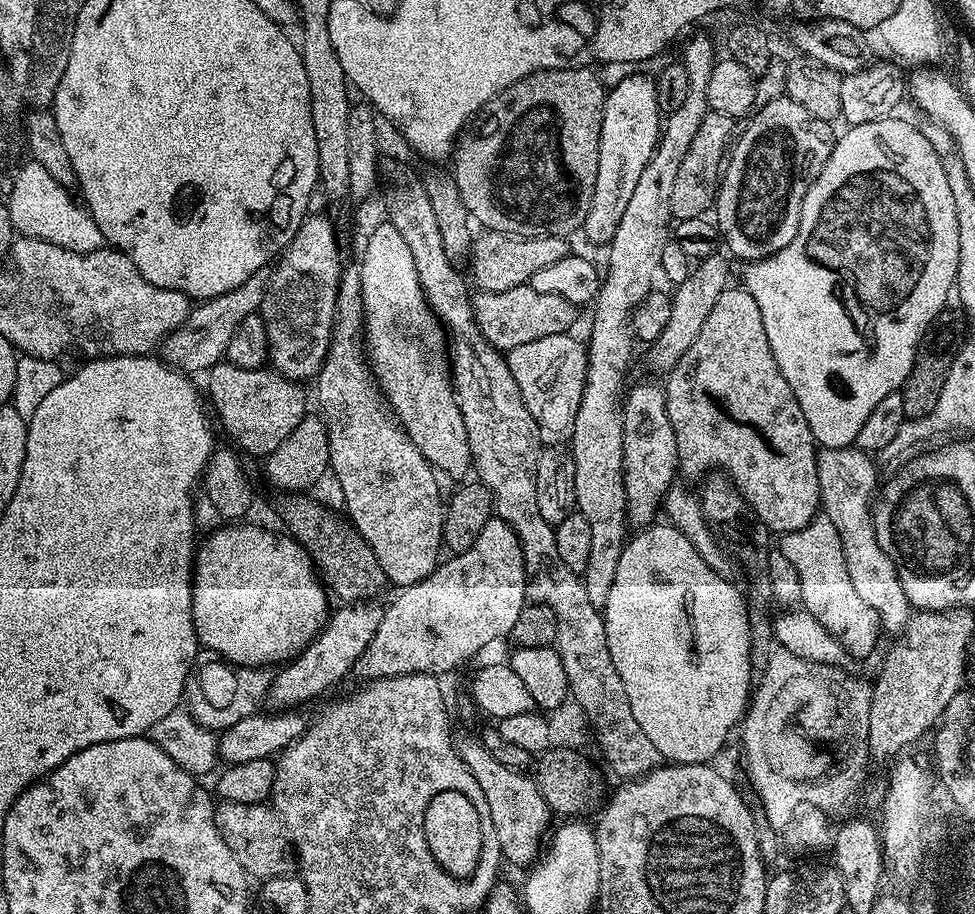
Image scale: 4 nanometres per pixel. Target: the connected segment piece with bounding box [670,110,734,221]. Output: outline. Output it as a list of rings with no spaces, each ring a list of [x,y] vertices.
[[[711,110],[706,114],[706,118],[702,118],[702,126],[698,126],[698,134],[694,134],[694,142],[690,142],[686,158],[682,158],[682,166],[678,166],[678,178],[670,194],[673,221],[698,218],[715,205],[722,169],[726,163],[726,153],[734,140],[732,124],[733,117]]]

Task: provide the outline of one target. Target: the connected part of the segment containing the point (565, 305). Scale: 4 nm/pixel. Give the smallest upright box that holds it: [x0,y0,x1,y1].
[472,283,578,354]

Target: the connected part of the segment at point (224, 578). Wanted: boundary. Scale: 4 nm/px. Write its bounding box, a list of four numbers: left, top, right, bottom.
[192,522,330,668]

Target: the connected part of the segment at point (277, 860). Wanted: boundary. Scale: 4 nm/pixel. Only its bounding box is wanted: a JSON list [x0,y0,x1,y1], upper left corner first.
[214,800,290,881]

